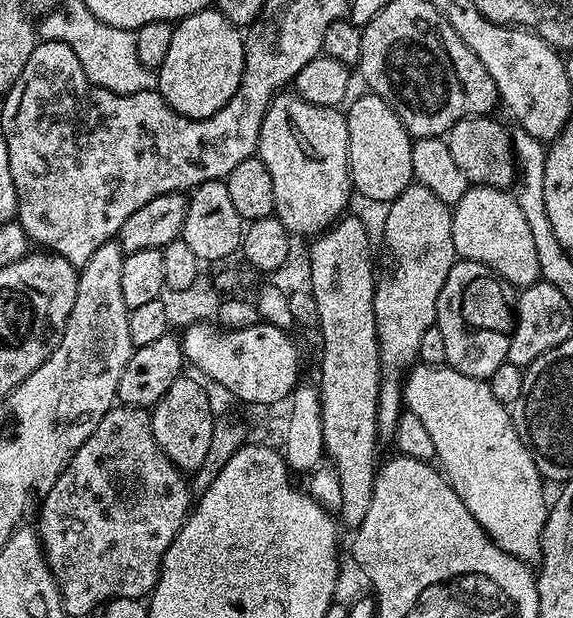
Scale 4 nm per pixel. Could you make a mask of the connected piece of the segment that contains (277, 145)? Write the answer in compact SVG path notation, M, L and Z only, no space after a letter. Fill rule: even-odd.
M296 93L275 95L264 113L264 125L260 125L256 155L272 173L274 214L291 236L317 236L343 218L352 184L348 125L339 108L312 105Z

